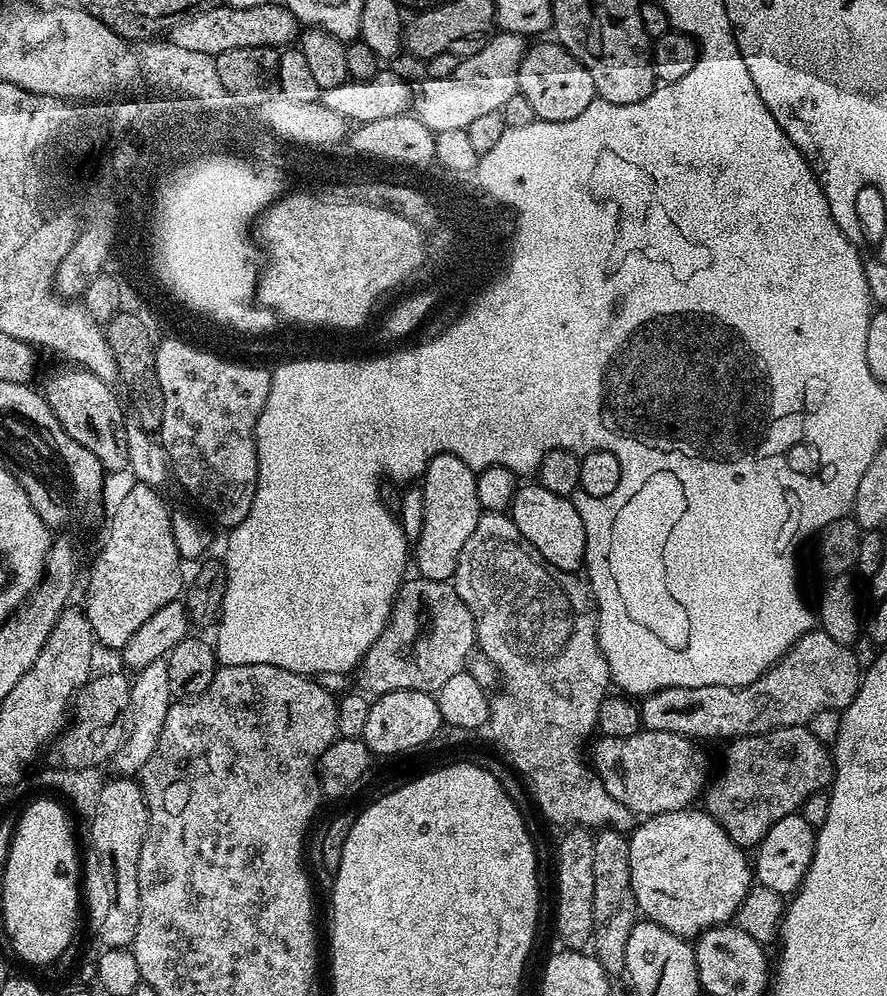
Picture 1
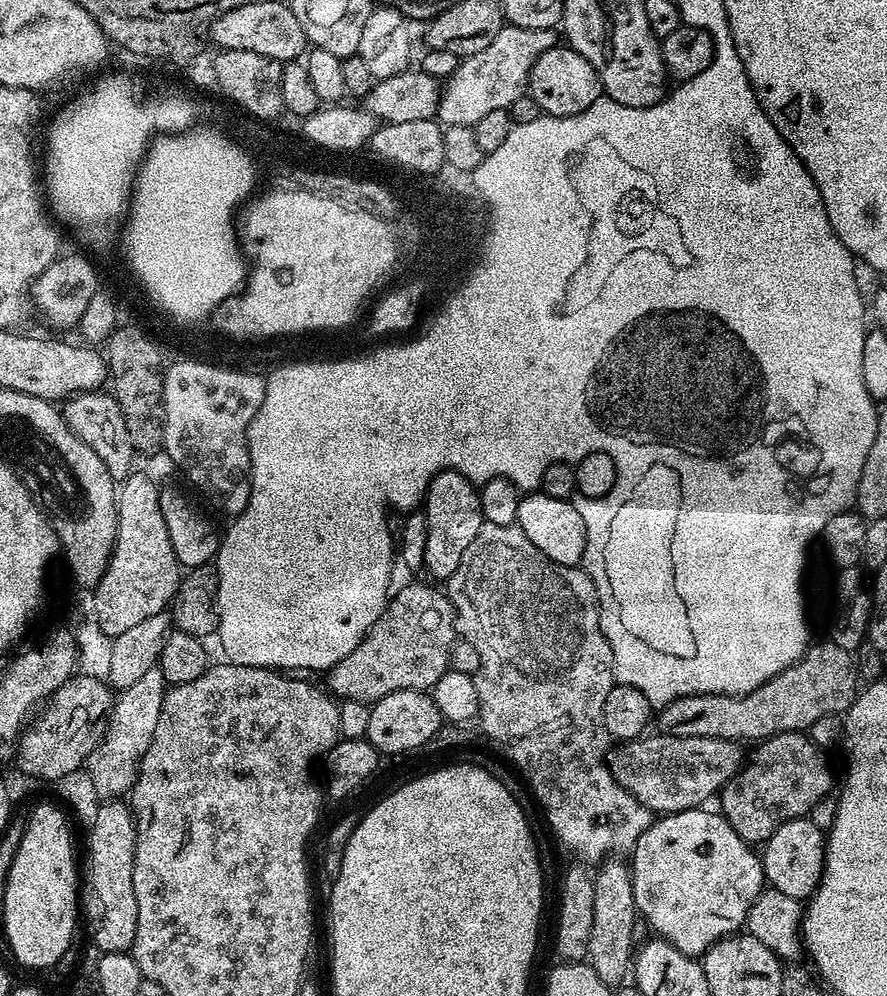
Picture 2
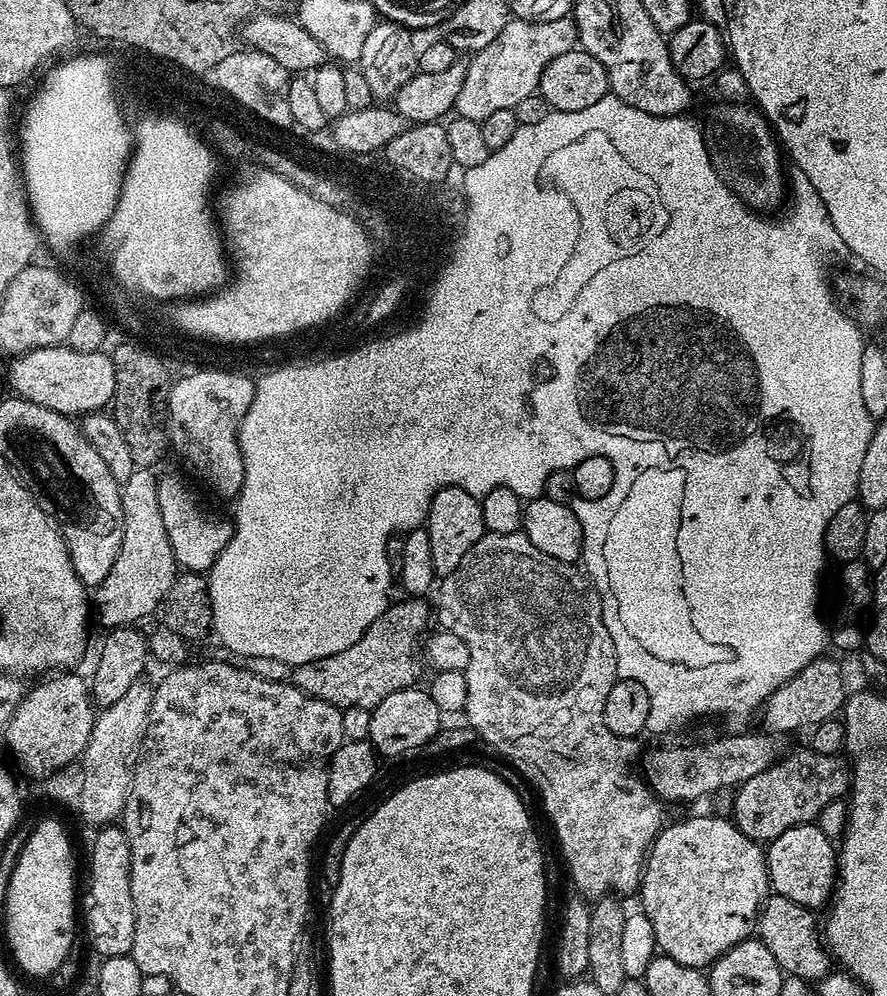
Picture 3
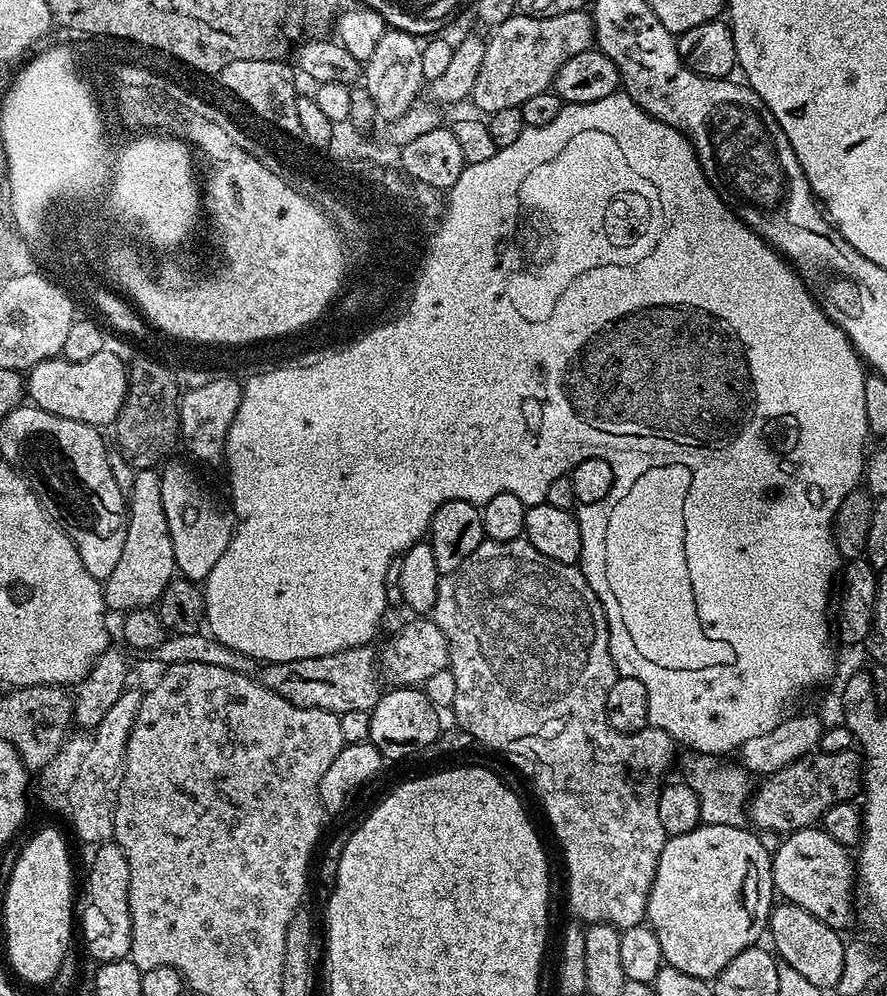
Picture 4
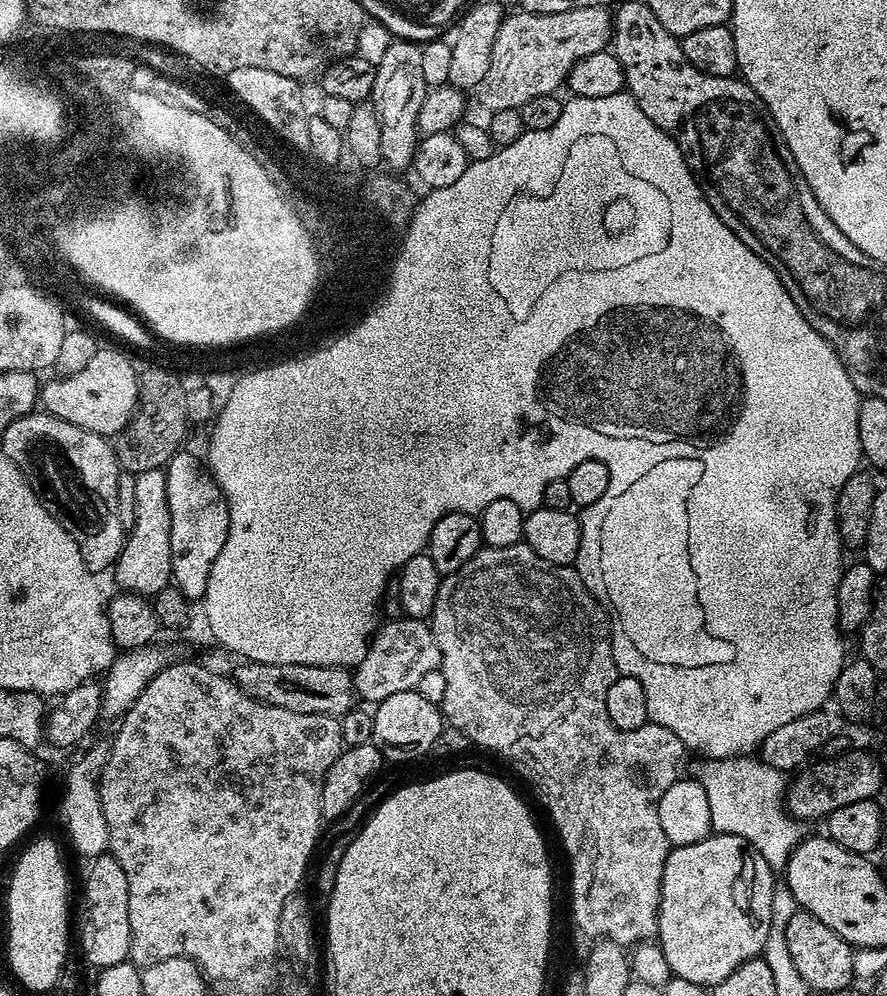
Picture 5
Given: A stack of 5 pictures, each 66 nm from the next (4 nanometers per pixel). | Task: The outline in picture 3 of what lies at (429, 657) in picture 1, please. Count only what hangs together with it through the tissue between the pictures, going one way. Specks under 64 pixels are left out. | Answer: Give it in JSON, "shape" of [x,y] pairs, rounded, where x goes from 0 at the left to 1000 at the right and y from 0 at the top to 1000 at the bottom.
{"shape":[[[454,601],[448,606],[446,603],[439,605],[437,611],[413,633],[413,637],[390,653],[330,670],[327,675],[328,686],[346,699],[372,705],[384,713],[418,713],[426,709],[426,705],[431,705],[431,701],[440,701],[440,697],[451,691],[466,690],[474,679],[476,640],[484,634],[483,610],[477,601]]]}

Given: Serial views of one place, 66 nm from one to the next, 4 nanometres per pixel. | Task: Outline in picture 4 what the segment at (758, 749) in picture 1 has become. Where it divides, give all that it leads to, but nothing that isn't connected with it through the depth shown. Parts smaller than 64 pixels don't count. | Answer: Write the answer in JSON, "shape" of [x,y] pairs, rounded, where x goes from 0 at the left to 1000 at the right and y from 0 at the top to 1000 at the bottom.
{"shape":[[[921,753],[896,763],[871,779],[862,779],[847,797],[842,818],[853,832],[887,837],[902,831],[923,828],[936,809],[964,804],[971,798],[974,786],[974,769],[968,754],[931,755]]]}

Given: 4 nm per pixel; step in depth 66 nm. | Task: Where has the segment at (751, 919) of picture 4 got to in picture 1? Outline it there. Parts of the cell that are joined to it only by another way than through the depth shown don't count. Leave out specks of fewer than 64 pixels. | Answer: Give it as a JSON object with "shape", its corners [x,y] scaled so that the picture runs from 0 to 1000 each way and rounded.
{"shape":[[[784,810],[770,811],[723,822],[707,840],[710,889],[720,915],[755,938],[772,942],[790,940],[796,934],[822,927],[850,887],[850,871],[844,860],[839,860],[840,852],[831,849],[797,814],[785,814]]]}

